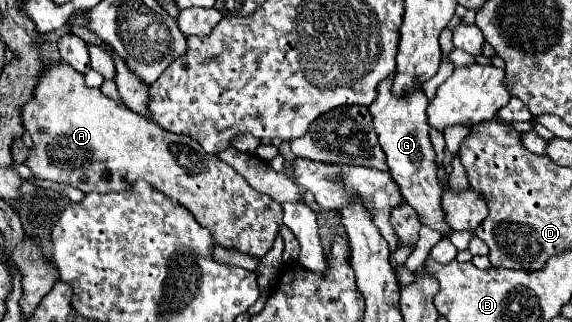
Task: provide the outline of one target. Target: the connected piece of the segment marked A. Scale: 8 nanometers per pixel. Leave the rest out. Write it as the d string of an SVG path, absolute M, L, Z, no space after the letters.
M61 60L43 64L41 82L37 82L33 98L21 106L21 120L33 140L33 148L29 150L25 166L29 166L33 176L41 180L67 184L87 194L123 190L127 184L143 178L169 198L183 204L195 216L195 220L201 222L201 226L211 230L217 244L257 258L265 256L279 236L279 228L283 226L279 202L273 202L273 198L265 194L257 194L257 190L253 190L245 178L241 178L215 154L205 154L197 140L183 134L165 132L149 118L141 118L141 114L129 110L125 104L107 98L99 88L89 88L85 84L85 76L77 74L77 70L65 66Z

